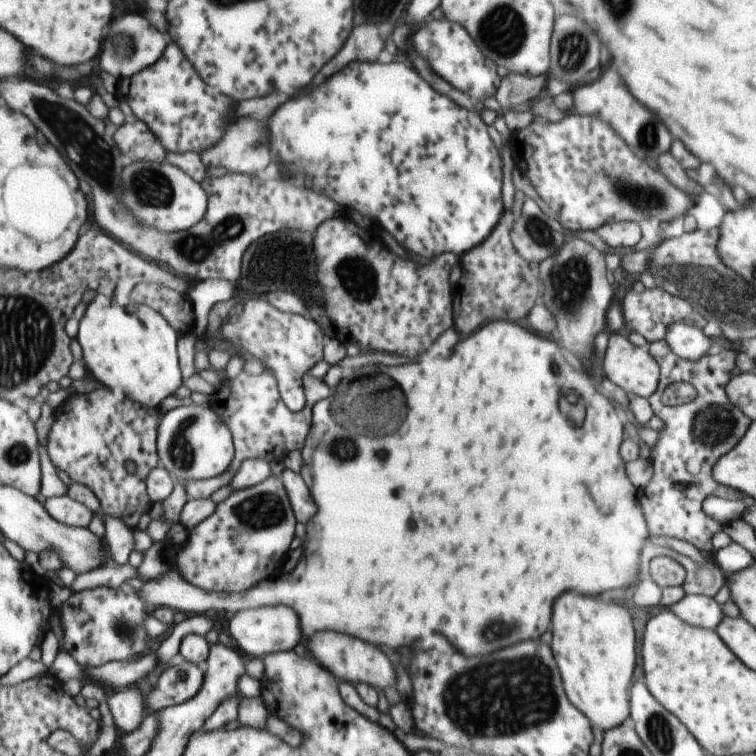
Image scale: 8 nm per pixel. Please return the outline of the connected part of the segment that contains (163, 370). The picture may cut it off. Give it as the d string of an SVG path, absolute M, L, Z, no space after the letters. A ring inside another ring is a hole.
M98 294L97 300L89 306L85 318L81 320L81 330L75 337L83 352L83 360L87 370L102 385L105 385L115 396L120 398L131 398L140 402L147 408L159 408L163 400L170 400L175 395L175 390L183 385L183 375L179 364L178 342L180 333L165 316L157 309L146 304L130 302L127 306L121 307L113 298Z

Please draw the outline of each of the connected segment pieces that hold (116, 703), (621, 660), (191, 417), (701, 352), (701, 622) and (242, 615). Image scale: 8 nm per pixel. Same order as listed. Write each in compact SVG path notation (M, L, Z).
M135 685L123 692L117 692L107 700L110 714L114 719L119 735L131 734L143 724L143 710L147 708L147 694Z
M565 592L551 610L551 648L569 700L603 733L627 718L627 688L635 668L635 636L627 610L581 592Z
M211 406L169 407L158 432L158 451L163 465L176 481L216 479L225 474L233 462L233 432Z
M684 323L669 324L664 341L680 358L694 362L709 354L711 342L701 328Z
M685 594L680 600L671 604L668 610L689 626L698 626L714 631L723 618L721 606L713 600L713 597L705 595Z
M261 606L259 608L241 609L237 612L231 613L232 617L228 619L228 629L230 632L231 640L237 644L236 649L249 654L249 656L262 658L267 654L274 652L287 652L297 649L297 644L301 641L302 634L299 630L299 620L293 608L289 606Z

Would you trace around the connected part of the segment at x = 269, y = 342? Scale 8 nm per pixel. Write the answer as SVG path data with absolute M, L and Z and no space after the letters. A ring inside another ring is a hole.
M265 296L241 297L243 306L239 314L233 314L227 324L220 328L224 338L233 342L236 352L250 354L259 360L263 368L271 370L276 377L280 396L291 412L299 412L303 408L303 390L301 390L301 374L305 374L315 362L323 358L323 334L309 317L286 313L273 308Z

